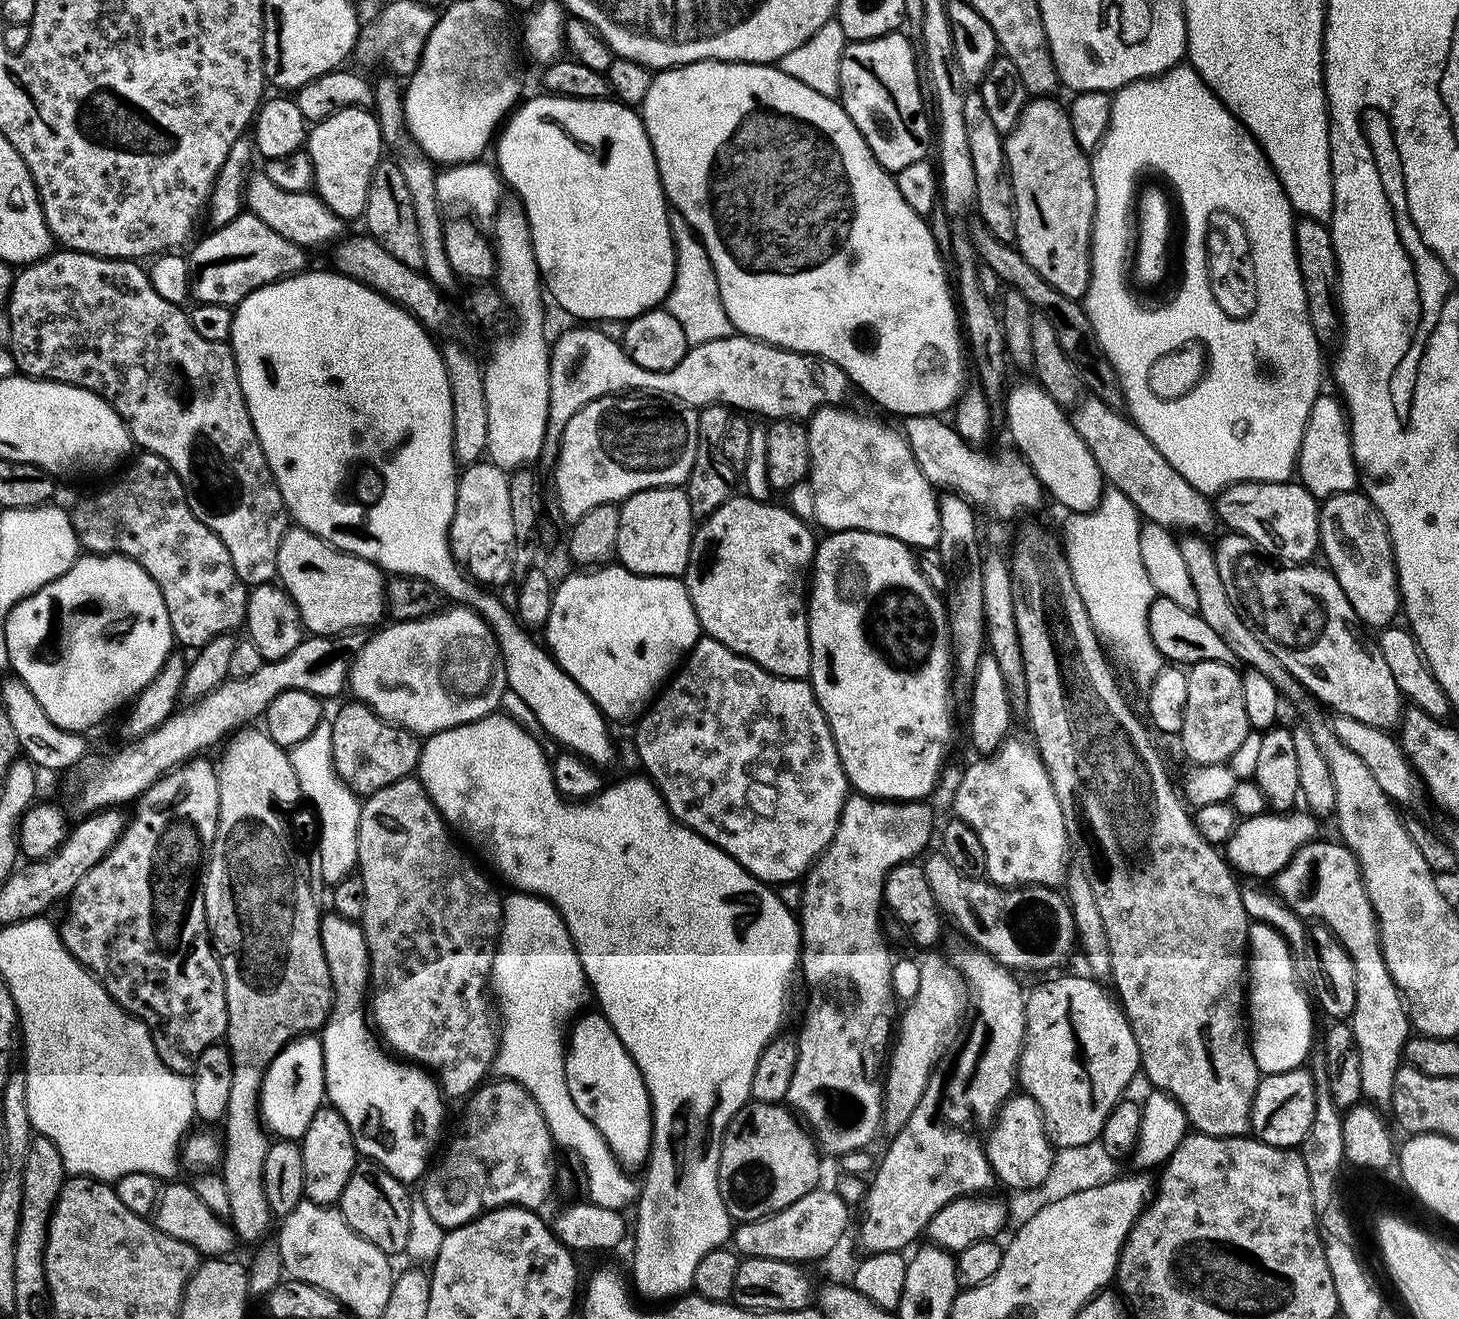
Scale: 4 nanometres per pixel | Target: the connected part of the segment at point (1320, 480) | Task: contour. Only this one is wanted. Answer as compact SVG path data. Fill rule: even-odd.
M1335 395L1332 396L1317 396L1312 419L1304 428L1300 452L1296 455L1295 475L1299 483L1317 498L1353 491L1358 484L1358 469L1352 453L1352 432L1348 428L1346 409Z

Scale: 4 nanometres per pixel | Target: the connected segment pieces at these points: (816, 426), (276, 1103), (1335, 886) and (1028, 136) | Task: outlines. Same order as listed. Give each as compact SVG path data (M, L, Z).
M827 406L817 409L806 420L808 430L808 441L810 442L810 466L808 467L807 483L812 484L812 512L816 515L816 520L822 527L828 528L829 533L845 532L853 528L863 532L877 532L893 536L902 541L903 544L911 546L913 549L932 548L935 549L940 542L940 505L938 503L938 492L932 483L923 476L919 469L918 462L915 461L911 448L904 439L904 433L891 428L888 424L883 424L880 420L875 420L872 416L863 416L860 412L851 412L847 406Z
M304 1034L299 1037L296 1037L295 1040L292 1040L290 1043L287 1044L272 1060L270 1066L264 1072L263 1081L260 1083L260 1090L257 1097L257 1109L259 1113L259 1117L261 1119L261 1123L271 1132L271 1130L275 1133L273 1134L275 1137L281 1139L295 1139L300 1140L303 1139L304 1133L309 1128L310 1122L313 1120L314 1114L317 1110L323 1105L324 1097L325 1097L325 1090L324 1090L324 1051L321 1048L321 1042L317 1035L314 1034Z
M1317 838L1311 844L1302 845L1292 855L1292 861L1275 876L1274 892L1283 900L1285 906L1305 921L1316 921L1329 928L1336 935L1336 941L1350 954L1356 971L1356 1005L1350 1023L1354 1030L1354 1042L1358 1042L1358 1058L1362 1058L1363 1099L1373 1106L1388 1106L1392 1102L1396 1070L1402 1064L1404 1044L1410 1037L1408 1009L1404 997L1396 988L1394 978L1390 978L1390 970L1386 970L1380 945L1380 930L1376 927L1376 915L1364 889L1364 882L1360 879L1360 863L1343 842L1335 843L1331 844L1328 840Z
M1032 98L1024 105L1019 118L1013 124L1011 132L1004 136L1004 157L1008 163L1008 177L1012 183L1014 196L1014 206L1016 207L1016 239L1015 247L1019 249L1021 255L1024 256L1026 262L1030 264L1054 290L1060 291L1067 298L1077 301L1083 301L1088 283L1090 282L1090 274L1092 273L1092 223L1094 222L1094 214L1096 213L1096 195L1094 194L1094 182L1092 181L1092 166L1090 156L1085 149L1078 146L1078 142L1074 138L1074 130L1070 130L1070 118L1067 111L1063 107L1060 108L1052 98Z

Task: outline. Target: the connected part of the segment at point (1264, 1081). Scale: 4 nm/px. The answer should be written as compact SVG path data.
M1307 1067L1286 1070L1285 1073L1261 1075L1260 1085L1252 1099L1250 1132L1255 1139L1275 1148L1299 1149L1314 1122L1316 1086L1313 1073Z

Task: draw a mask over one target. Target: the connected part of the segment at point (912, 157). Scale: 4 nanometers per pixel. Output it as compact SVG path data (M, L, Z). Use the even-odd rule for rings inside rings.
M897 30L894 32L887 32L884 36L879 36L873 40L853 40L845 43L844 53L842 54L842 62L840 63L840 94L839 102L841 106L846 110L846 114L850 118L850 122L854 122L854 126L858 126L858 130L862 134L864 141L870 146L870 150L874 154L874 158L881 164L885 170L890 173L898 173L902 170L906 170L906 166L911 166L912 163L918 162L919 160L928 160L930 154L928 154L928 147L930 149L934 144L934 128L930 123L930 114L924 110L924 96L920 93L920 78L922 82L922 76L919 72L916 73L916 58L918 62L918 52L912 44L903 36L903 31Z

